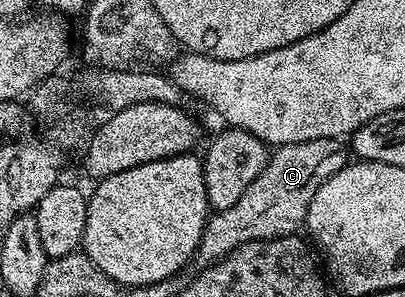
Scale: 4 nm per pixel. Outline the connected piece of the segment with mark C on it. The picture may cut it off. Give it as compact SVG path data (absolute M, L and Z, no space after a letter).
M336 137L277 146L271 152L264 171L260 171L256 179L252 180L244 195L232 207L215 212L207 220L198 251L192 258L193 264L198 267L212 265L240 245L297 234L298 229L306 224L312 195L316 195L322 184L332 179L332 175L336 175L336 171L347 164L347 146Z

